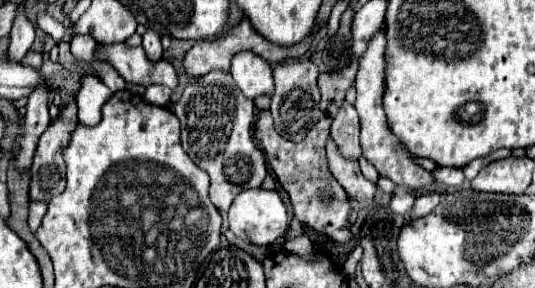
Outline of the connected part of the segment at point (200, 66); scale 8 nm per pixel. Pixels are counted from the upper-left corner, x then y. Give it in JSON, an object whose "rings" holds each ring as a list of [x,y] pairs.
{"rings":[[[243,19],[243,21],[241,21],[237,27],[233,27],[229,33],[221,35],[219,41],[197,41],[197,43],[185,53],[185,57],[183,57],[183,67],[185,67],[185,75],[191,77],[191,79],[203,77],[205,73],[209,73],[209,71],[213,71],[213,69],[219,69],[219,71],[229,73],[229,69],[231,69],[231,59],[233,59],[233,55],[235,55],[237,51],[253,51],[253,53],[257,53],[259,57],[263,57],[263,59],[267,59],[269,63],[273,63],[273,61],[283,61],[283,59],[287,59],[287,57],[301,57],[301,55],[309,49],[309,43],[311,43],[311,37],[307,37],[305,41],[301,41],[301,45],[295,45],[293,49],[281,49],[279,45],[273,45],[273,43],[265,41],[265,39],[251,27],[251,23],[249,23],[247,19]]]}

